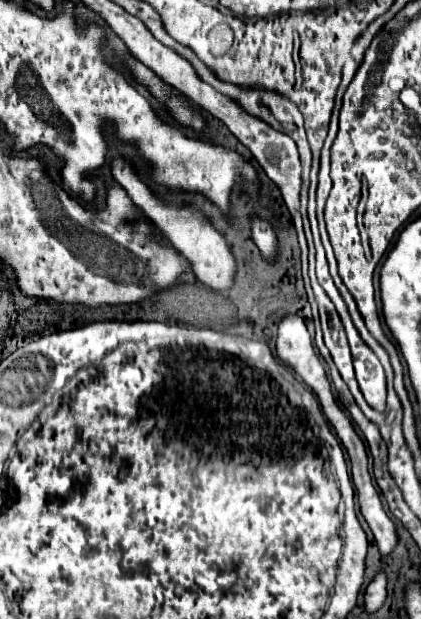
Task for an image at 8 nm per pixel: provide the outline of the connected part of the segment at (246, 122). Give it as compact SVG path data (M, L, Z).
M167 53L167 61L165 61L165 69L169 69L169 73L161 73L159 77L165 79L169 77L169 85L173 85L175 89L179 89L183 95L187 95L189 99L193 99L197 105L201 105L205 111L209 111L213 117L221 119L229 131L253 153L253 157L259 161L259 165L265 169L267 177L281 189L281 195L285 199L285 205L293 217L293 225L301 227L301 213L299 213L299 191L301 191L301 163L297 157L297 145L293 145L291 137L285 137L285 133L265 125L265 121L261 121L259 117L249 115L237 101L229 99L227 95L215 91L209 83L205 83L193 69L193 65L179 53Z

